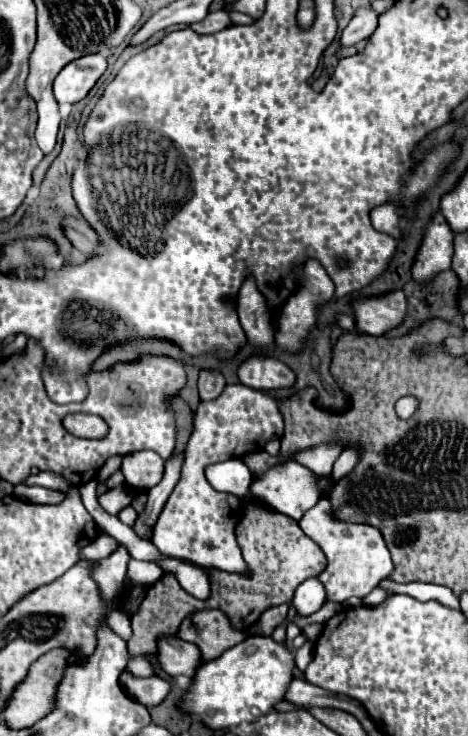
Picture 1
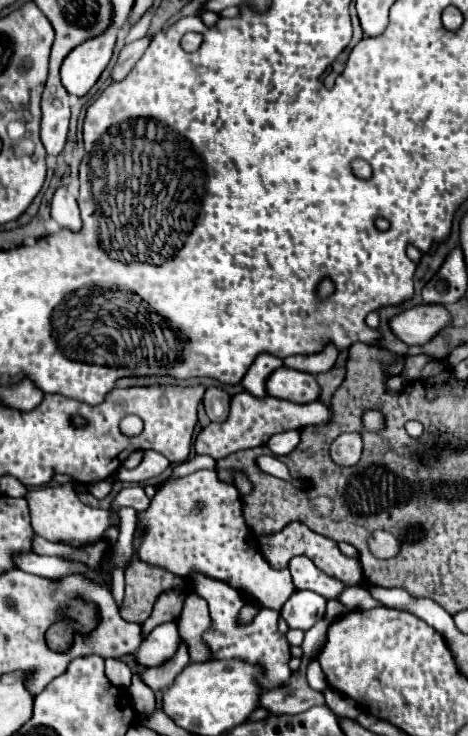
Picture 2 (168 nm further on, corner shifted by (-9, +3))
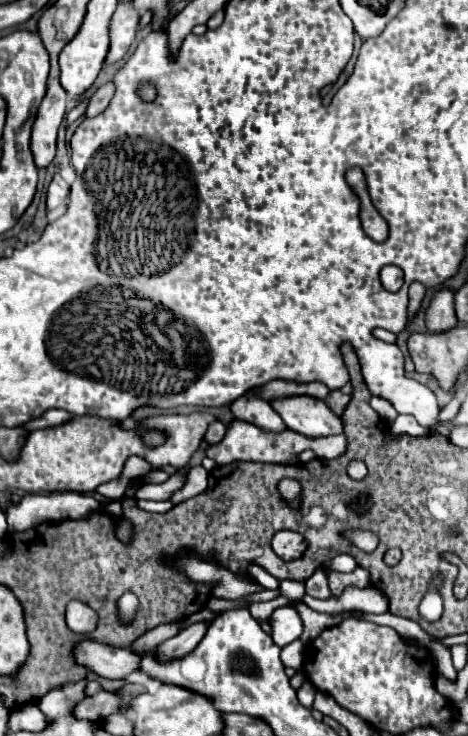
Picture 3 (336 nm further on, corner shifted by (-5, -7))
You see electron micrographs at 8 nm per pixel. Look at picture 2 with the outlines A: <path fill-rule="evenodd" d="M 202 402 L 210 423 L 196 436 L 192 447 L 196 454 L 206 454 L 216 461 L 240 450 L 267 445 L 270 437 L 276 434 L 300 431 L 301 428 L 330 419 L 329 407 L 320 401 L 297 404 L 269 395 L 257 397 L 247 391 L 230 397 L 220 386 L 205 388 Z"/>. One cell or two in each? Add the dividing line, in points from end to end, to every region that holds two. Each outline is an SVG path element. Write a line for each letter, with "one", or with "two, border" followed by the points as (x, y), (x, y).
A: two, border (231, 397), (225, 418), (221, 421), (210, 421)

